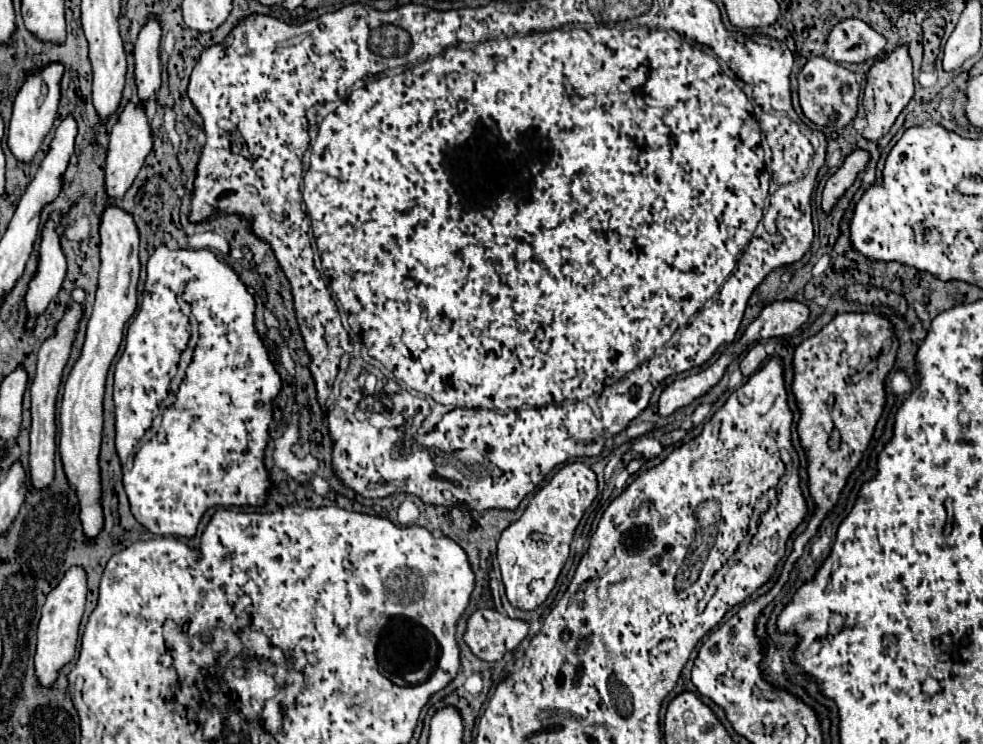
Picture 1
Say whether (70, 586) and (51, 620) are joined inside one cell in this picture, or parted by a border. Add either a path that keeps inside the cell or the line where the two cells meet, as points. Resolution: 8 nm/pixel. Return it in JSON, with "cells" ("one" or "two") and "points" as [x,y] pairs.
{"cells":"one","points":[[59,602]]}

